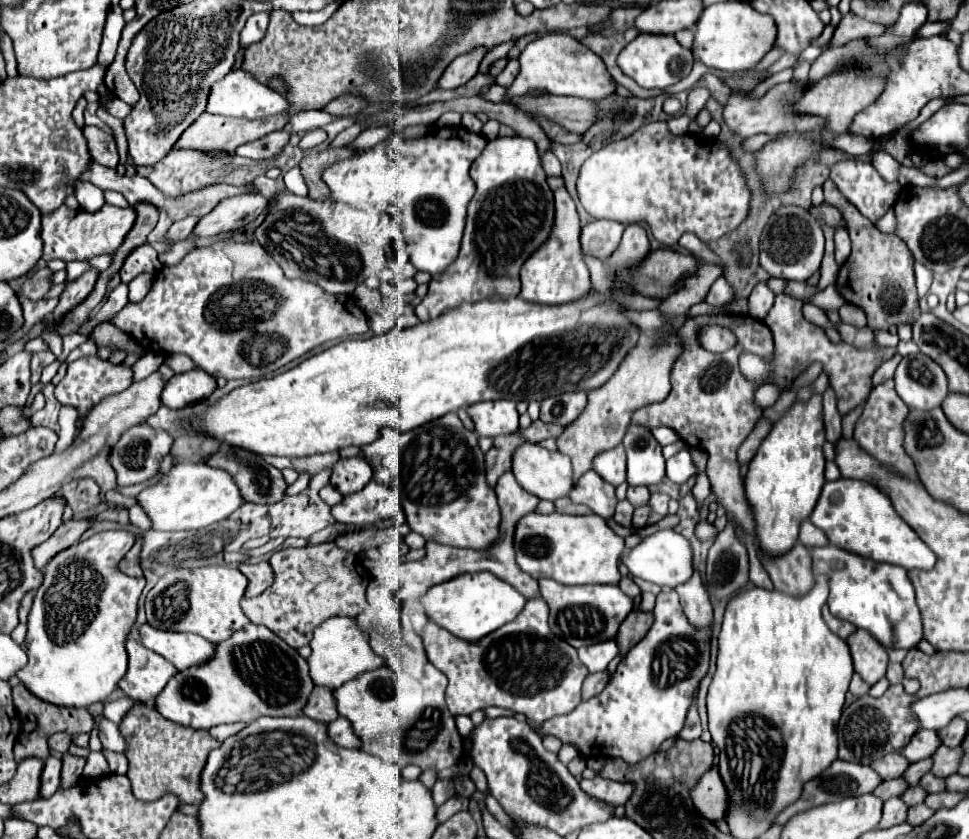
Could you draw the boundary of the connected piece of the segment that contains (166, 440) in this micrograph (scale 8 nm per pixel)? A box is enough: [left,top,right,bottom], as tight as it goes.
[111,424,173,486]

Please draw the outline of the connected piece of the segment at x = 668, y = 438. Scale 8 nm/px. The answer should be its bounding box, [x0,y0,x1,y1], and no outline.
[651,426,679,446]

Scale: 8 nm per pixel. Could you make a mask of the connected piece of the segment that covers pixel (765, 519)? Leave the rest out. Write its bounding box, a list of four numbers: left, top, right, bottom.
[745,392,825,550]

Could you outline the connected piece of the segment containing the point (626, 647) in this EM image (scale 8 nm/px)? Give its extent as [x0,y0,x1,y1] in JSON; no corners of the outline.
[615,610,653,656]

